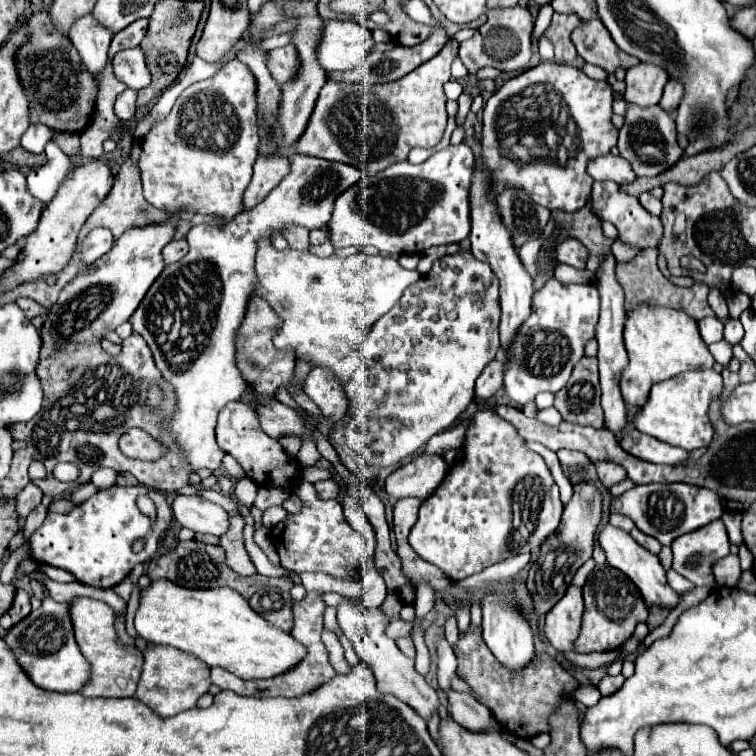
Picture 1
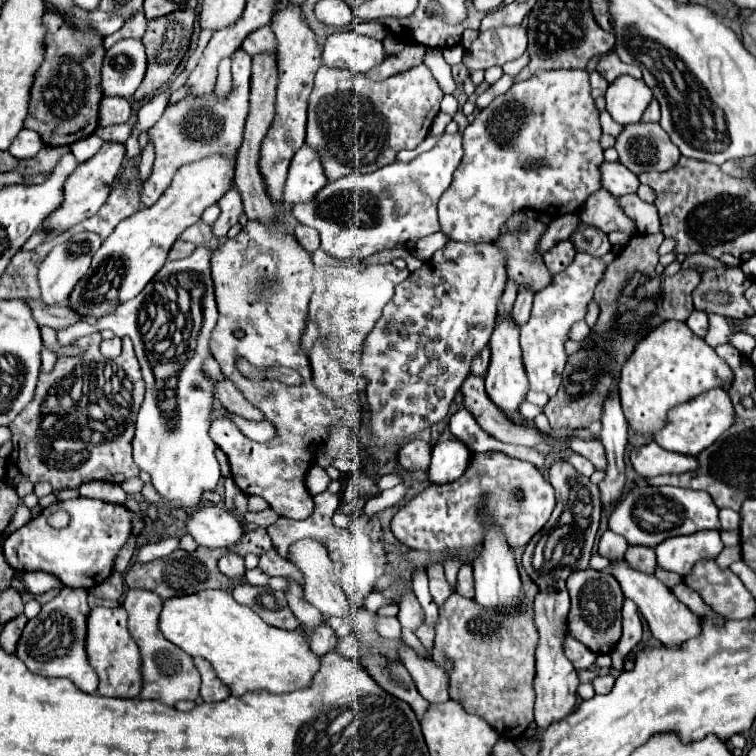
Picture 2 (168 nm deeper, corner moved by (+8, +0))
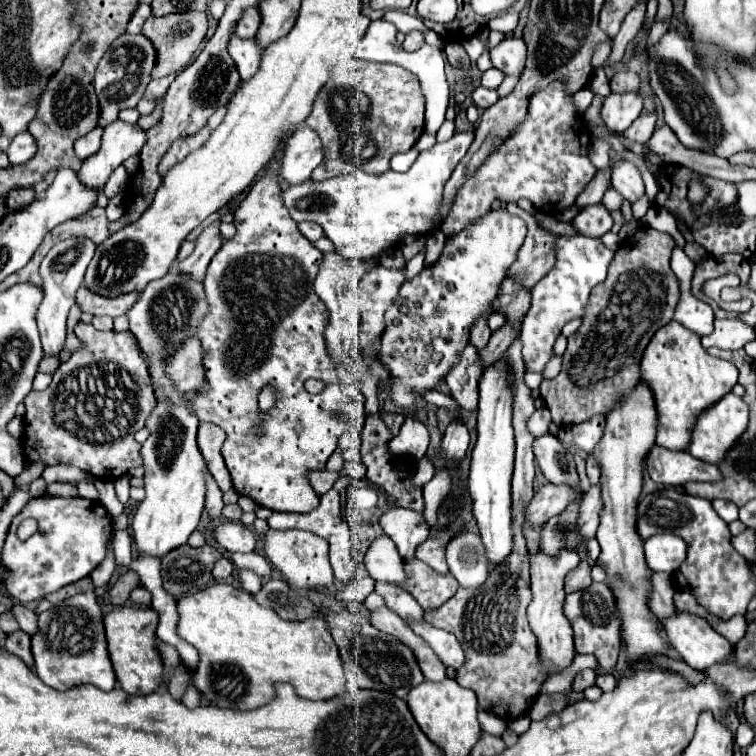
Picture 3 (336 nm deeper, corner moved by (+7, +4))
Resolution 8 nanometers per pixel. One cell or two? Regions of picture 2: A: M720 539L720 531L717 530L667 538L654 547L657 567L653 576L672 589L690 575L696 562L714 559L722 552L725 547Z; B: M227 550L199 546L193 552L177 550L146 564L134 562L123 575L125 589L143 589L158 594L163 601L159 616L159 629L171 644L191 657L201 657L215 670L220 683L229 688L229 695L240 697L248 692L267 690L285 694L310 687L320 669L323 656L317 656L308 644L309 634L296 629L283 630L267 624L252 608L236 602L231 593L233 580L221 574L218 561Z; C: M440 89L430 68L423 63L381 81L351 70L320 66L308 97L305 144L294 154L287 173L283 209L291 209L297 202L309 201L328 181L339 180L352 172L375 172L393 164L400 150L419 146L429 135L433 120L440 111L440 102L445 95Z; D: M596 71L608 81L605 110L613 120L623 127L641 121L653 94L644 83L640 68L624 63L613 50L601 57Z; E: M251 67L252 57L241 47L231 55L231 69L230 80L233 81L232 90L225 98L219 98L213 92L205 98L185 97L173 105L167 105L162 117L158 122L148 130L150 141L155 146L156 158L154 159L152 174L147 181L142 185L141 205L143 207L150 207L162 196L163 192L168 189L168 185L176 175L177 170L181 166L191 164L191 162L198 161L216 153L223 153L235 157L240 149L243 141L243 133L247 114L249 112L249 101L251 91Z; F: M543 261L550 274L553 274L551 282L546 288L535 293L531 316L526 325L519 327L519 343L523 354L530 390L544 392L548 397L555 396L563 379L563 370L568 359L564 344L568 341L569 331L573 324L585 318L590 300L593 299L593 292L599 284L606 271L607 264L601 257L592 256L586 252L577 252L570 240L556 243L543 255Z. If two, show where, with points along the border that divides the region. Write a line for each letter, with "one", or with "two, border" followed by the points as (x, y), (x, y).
A: two, border (657, 566), (660, 565), (664, 569), (674, 571), (683, 578)
B: two, border (230, 590), (208, 588), (162, 600)
C: two, border (305, 143), (318, 155), (323, 175), (329, 180)
D: two, border (642, 79), (622, 74), (609, 85)
E: one
F: two, border (577, 252), (567, 266), (553, 275)

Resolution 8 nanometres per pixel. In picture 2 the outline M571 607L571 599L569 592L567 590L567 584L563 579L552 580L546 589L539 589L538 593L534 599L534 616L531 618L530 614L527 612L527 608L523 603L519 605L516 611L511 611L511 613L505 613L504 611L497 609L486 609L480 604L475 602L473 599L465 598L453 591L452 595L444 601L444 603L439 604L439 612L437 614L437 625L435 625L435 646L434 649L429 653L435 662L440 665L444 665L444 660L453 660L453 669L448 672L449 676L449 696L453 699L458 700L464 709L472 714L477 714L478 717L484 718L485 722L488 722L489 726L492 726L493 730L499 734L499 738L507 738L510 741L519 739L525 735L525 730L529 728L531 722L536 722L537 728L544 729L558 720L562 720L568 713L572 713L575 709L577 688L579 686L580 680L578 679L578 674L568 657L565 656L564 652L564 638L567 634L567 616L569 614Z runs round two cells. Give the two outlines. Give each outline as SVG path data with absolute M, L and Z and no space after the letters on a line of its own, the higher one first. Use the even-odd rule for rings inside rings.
M563 579L552 580L546 589L539 589L534 599L533 622L538 638L535 651L536 675L533 679L535 692L535 722L537 728L544 729L558 720L562 720L575 709L577 688L580 680L578 674L564 652L564 638L567 634L567 616L571 599L567 584Z
M453 591L444 603L439 604L435 646L429 653L440 665L444 665L446 659L453 660L453 669L448 672L449 696L458 700L467 712L484 718L484 721L496 730L499 738L507 738L510 741L521 740L530 723L535 722L533 679L536 675L535 651L538 634L530 616L524 602L516 611L505 613L497 609L486 609L473 599Z

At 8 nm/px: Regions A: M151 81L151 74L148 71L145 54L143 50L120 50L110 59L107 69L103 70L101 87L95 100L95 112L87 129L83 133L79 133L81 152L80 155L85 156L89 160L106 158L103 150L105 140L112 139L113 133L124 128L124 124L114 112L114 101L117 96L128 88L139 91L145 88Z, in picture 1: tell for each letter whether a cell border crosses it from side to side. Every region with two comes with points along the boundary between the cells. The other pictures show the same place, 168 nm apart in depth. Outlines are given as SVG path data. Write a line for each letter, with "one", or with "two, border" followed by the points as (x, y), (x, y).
A: two, border (110, 64), (112, 73), (126, 87)

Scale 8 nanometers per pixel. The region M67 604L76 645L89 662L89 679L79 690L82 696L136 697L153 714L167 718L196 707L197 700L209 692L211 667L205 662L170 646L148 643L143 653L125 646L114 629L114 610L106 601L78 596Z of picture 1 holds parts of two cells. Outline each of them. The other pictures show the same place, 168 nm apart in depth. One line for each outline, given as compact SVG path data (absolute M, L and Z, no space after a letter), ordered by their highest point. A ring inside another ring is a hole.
M78 596L67 602L74 639L86 661L89 662L89 679L79 690L87 698L135 697L144 665L143 653L136 647L125 646L116 634L114 610L106 601Z
M148 643L143 652L144 665L135 697L152 710L153 714L167 718L196 707L197 700L209 692L211 667L193 655L165 645Z

